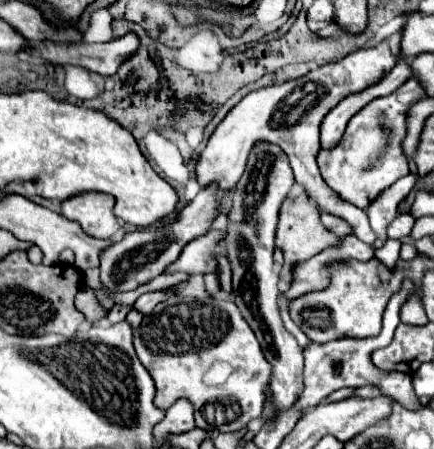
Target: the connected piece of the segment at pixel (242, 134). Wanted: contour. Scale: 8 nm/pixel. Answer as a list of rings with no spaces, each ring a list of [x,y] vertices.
[[[396,31],[388,39],[380,41],[374,47],[360,49],[356,53],[350,53],[338,63],[328,63],[324,67],[318,67],[310,71],[304,77],[292,79],[282,85],[270,85],[258,91],[248,93],[216,127],[212,137],[208,139],[206,149],[200,153],[198,163],[196,163],[196,181],[200,187],[208,187],[212,183],[218,185],[218,199],[234,187],[244,173],[246,167],[246,157],[250,155],[250,149],[258,141],[270,141],[280,145],[288,157],[296,157],[296,163],[292,163],[292,171],[296,175],[296,181],[306,187],[306,193],[312,203],[316,203],[322,211],[344,217],[352,227],[354,235],[366,243],[374,243],[376,235],[368,223],[368,217],[362,209],[354,205],[346,205],[346,201],[338,201],[330,189],[326,189],[326,183],[322,181],[316,165],[316,155],[320,149],[320,123],[322,117],[338,101],[348,97],[350,93],[358,93],[366,89],[368,85],[378,83],[384,75],[392,71],[392,67],[400,61],[400,41],[402,41],[402,31]]]

